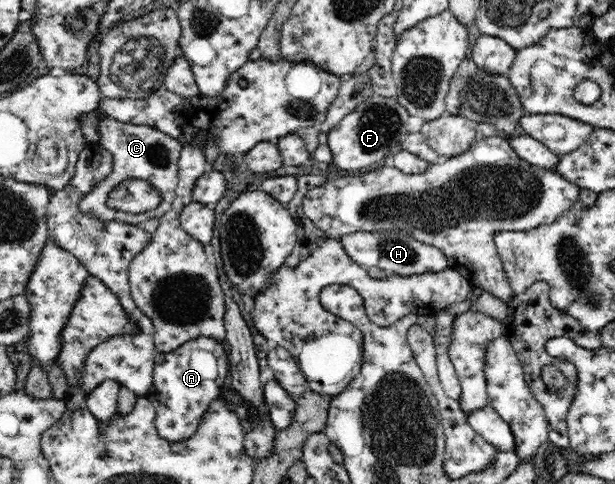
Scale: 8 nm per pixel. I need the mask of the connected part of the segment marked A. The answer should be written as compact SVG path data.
M205 336L189 340L170 352L156 354L153 381L144 397L154 405L154 425L162 438L182 442L197 431L202 415L222 396L228 382L225 381L229 375L227 355L220 342Z

